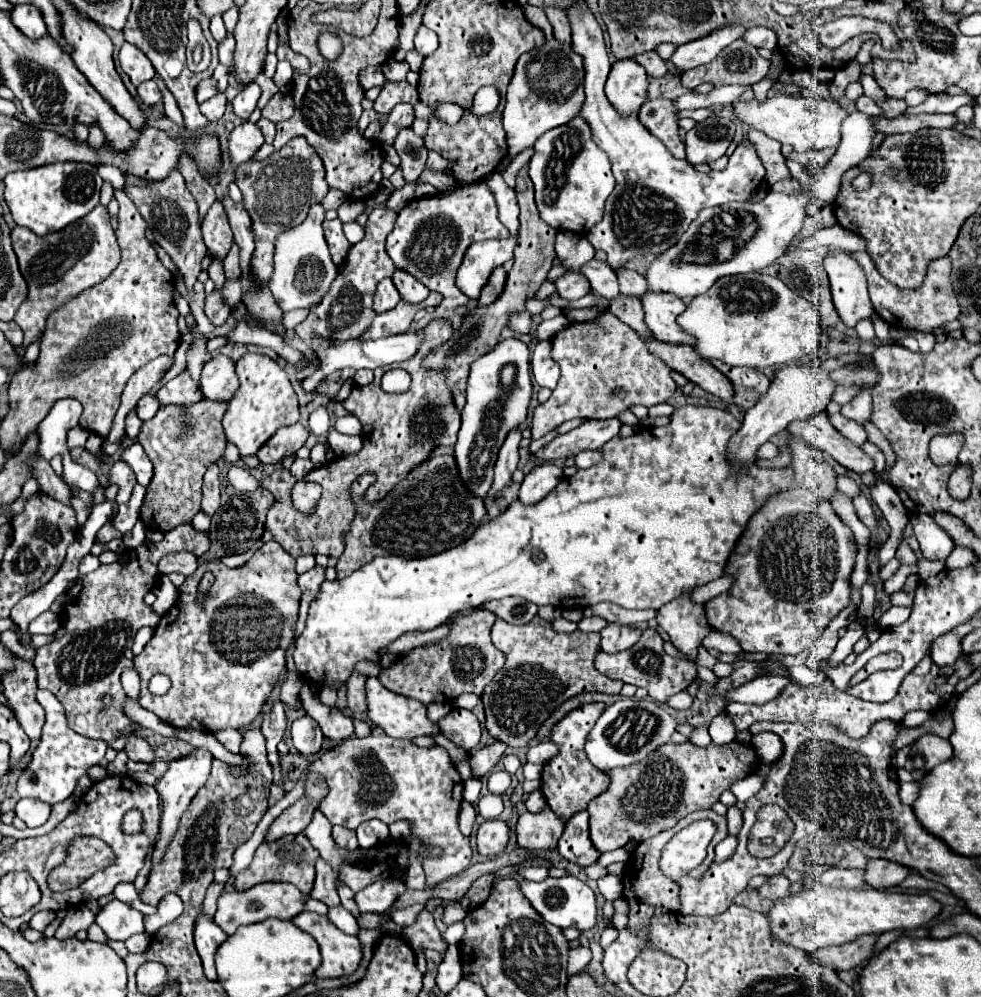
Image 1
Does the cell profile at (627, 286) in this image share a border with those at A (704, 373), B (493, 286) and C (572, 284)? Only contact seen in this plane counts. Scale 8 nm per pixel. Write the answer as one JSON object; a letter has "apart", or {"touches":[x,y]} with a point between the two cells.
{"A":"apart","B":"apart","C":"apart"}

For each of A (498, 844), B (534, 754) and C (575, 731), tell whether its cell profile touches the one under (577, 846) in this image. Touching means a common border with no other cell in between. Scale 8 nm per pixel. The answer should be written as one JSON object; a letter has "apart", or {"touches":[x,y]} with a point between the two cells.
{"A":"apart","B":"apart","C":{"touches":[576,812]}}

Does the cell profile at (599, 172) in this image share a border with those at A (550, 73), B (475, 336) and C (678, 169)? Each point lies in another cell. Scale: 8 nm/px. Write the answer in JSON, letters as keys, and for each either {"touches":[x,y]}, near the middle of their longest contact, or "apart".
{"A":{"touches":[554,128]},"B":{"touches":[535,201]},"C":{"touches":[610,168]}}

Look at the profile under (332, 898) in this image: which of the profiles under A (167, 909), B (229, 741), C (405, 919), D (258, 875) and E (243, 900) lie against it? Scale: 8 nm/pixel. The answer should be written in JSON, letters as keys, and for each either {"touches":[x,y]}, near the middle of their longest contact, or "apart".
{"A":"apart","B":"apart","C":"apart","D":{"touches":[314,875]},"E":{"touches":[319,900]}}

